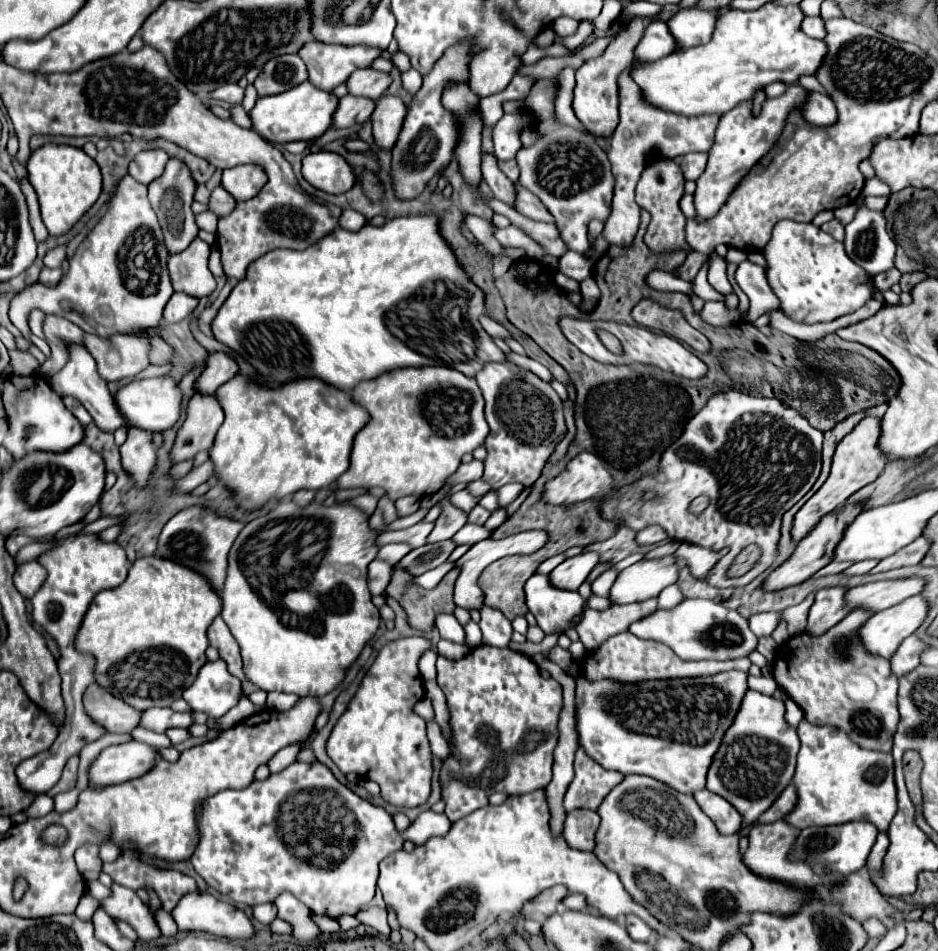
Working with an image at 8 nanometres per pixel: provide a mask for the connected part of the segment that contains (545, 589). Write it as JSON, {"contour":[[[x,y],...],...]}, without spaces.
{"contour":[[[534,574],[526,582],[524,592],[530,612],[536,616],[538,626],[546,634],[568,628],[570,620],[580,614],[584,606],[584,600],[578,592],[568,592],[552,586],[548,576],[542,574]]]}

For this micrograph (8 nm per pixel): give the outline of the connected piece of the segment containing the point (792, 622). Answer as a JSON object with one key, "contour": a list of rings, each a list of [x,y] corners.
{"contour":[[[810,594],[810,598],[806,598],[804,602],[792,606],[792,608],[786,608],[782,612],[782,618],[788,624],[788,634],[790,636],[796,636],[798,632],[806,630],[806,616],[808,616],[808,608],[812,606],[812,602],[814,602],[814,594]]]}

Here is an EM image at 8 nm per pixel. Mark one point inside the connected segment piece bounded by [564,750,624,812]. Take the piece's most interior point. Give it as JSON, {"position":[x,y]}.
{"position":[591,783]}

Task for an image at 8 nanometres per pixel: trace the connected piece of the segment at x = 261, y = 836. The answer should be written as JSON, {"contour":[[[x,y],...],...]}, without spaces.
{"contour":[[[316,760],[310,764],[294,762],[278,774],[270,774],[266,780],[254,780],[248,788],[228,788],[204,798],[196,810],[196,826],[200,840],[190,862],[208,886],[228,896],[234,904],[254,906],[274,902],[278,894],[292,892],[310,908],[312,914],[338,920],[344,914],[358,914],[374,898],[378,864],[392,852],[400,850],[406,838],[414,844],[422,844],[428,838],[450,832],[452,822],[446,814],[426,810],[402,836],[396,832],[392,816],[386,810],[356,796],[340,784],[322,762]]]}

